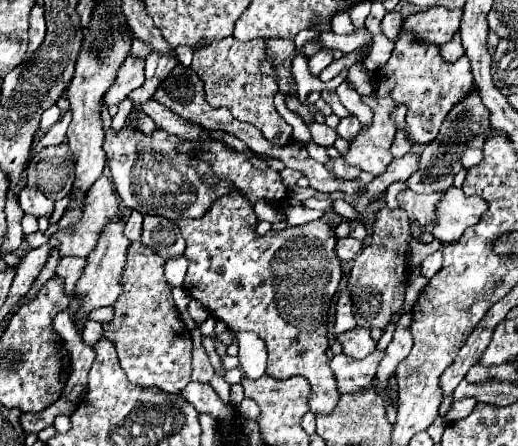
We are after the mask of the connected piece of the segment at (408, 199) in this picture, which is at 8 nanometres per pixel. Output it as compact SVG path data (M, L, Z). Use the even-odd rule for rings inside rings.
M403 189L397 195L399 207L409 215L411 221L411 235L419 239L423 233L431 233L433 225L437 223L437 201L441 201L441 193L419 195L411 189Z

